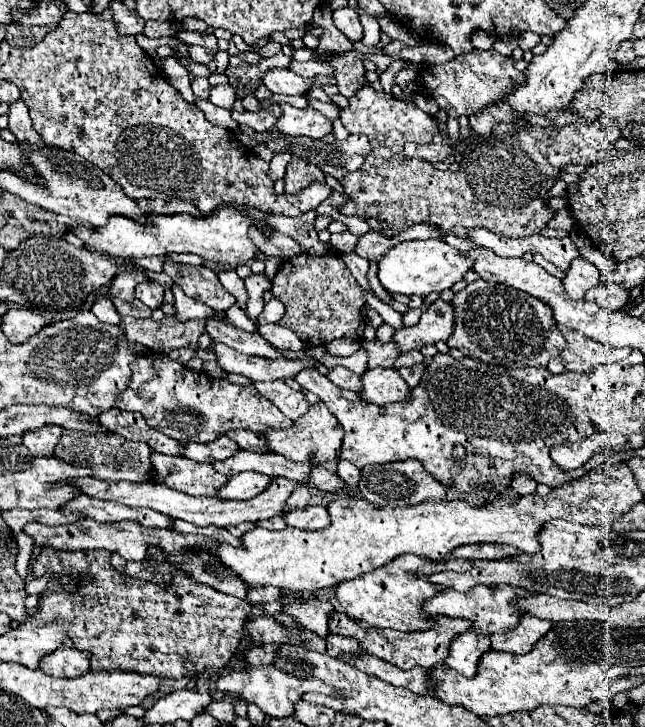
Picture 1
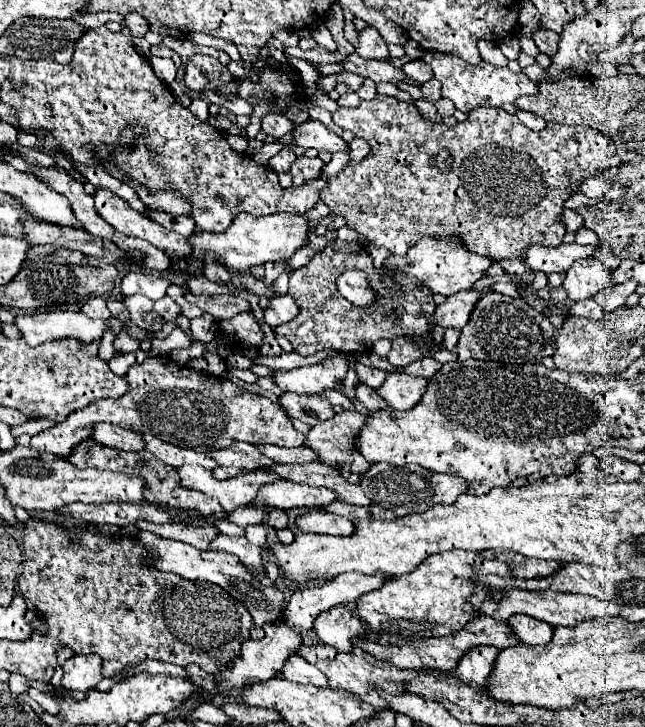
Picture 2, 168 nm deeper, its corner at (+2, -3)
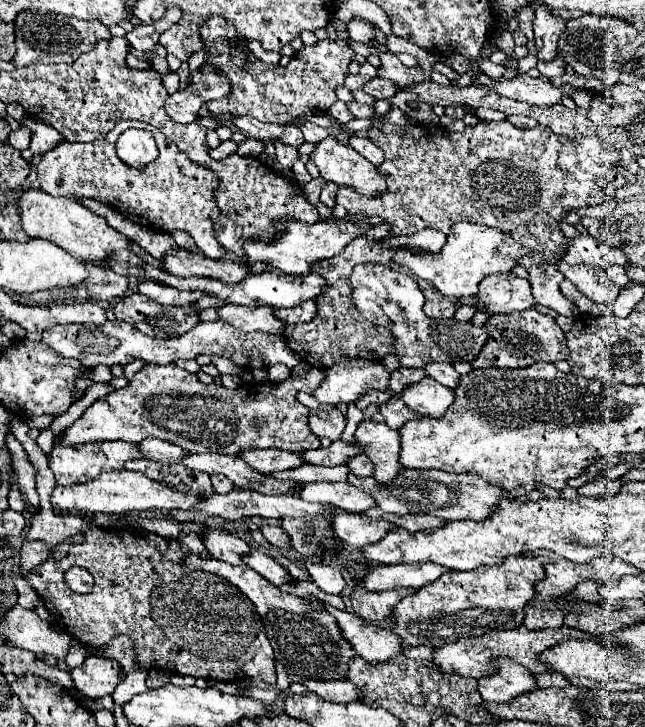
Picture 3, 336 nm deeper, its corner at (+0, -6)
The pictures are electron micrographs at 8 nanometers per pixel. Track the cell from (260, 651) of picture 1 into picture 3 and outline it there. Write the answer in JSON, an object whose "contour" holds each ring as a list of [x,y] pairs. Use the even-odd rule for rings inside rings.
{"contour":[[[341,680],[341,682],[305,682],[307,688],[327,702],[335,704],[349,704],[349,702],[359,702],[361,700],[361,690],[357,686],[351,686],[351,682]]]}

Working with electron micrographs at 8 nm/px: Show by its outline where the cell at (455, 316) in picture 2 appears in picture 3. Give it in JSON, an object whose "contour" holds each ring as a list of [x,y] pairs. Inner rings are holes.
{"contour":[[[493,274],[479,286],[479,304],[485,304],[489,312],[517,312],[537,306],[529,280],[515,274]]]}

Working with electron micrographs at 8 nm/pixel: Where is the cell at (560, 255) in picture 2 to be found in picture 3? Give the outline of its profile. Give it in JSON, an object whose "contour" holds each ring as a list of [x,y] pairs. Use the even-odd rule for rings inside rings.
{"contour":[[[583,234],[571,242],[571,264],[595,264],[599,268],[607,268],[611,264],[629,266],[619,248],[609,248],[607,244]]]}

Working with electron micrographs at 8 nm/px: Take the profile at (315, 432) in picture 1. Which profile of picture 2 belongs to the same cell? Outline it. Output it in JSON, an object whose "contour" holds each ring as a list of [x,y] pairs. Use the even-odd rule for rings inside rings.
{"contour":[[[341,411],[327,421],[319,421],[307,433],[305,447],[317,453],[319,463],[337,469],[349,463],[349,469],[353,473],[365,473],[369,469],[369,463],[361,455],[357,455],[357,449],[353,447],[355,433],[361,429],[363,419],[365,417],[357,411]]]}

